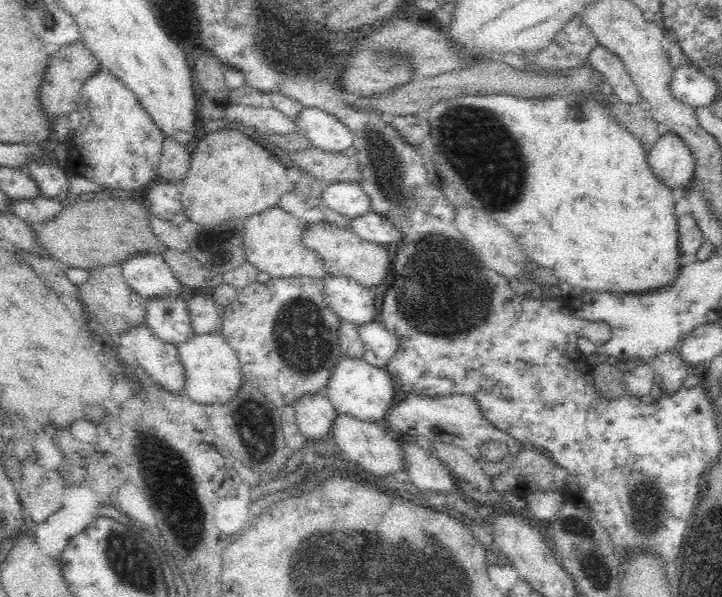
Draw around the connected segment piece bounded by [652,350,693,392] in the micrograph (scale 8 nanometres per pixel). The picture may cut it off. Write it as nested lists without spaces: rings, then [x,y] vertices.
[[[668,351],[658,354],[652,362],[652,366],[661,377],[661,382],[667,390],[676,392],[682,387],[682,382],[686,380],[693,370],[680,357],[678,351]]]

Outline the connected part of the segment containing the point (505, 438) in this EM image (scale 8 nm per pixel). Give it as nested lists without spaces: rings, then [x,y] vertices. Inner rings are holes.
[[[452,395],[442,398],[426,398],[426,396],[408,396],[400,404],[394,401],[394,404],[388,408],[386,416],[383,419],[383,425],[392,433],[400,432],[410,436],[426,436],[433,442],[444,442],[456,447],[463,448],[470,456],[474,457],[482,467],[489,478],[493,475],[504,472],[512,462],[512,458],[524,449],[524,446],[518,439],[512,438],[508,433],[494,427],[488,423],[478,404],[470,396]],[[488,441],[500,441],[508,447],[508,452],[504,458],[494,462],[487,461],[481,453],[481,446]]]

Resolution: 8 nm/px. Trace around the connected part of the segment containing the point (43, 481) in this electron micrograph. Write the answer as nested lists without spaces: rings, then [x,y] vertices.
[[[32,456],[25,459],[21,468],[21,479],[15,485],[18,498],[28,508],[32,522],[42,522],[62,508],[64,484],[68,483],[61,471],[45,470]]]

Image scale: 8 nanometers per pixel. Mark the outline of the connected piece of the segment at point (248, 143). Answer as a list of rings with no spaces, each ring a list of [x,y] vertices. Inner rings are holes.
[[[238,130],[210,132],[198,142],[198,148],[192,154],[190,166],[182,180],[183,188],[179,194],[185,216],[199,226],[210,226],[236,219],[245,220],[254,214],[274,208],[282,195],[295,189],[295,182],[288,179],[286,169],[265,145],[259,144]]]

